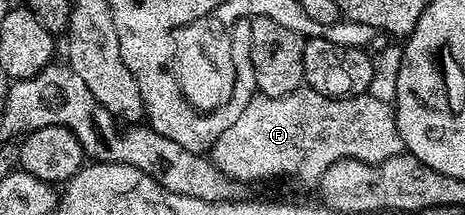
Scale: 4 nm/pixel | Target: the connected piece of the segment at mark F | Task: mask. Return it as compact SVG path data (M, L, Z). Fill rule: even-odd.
M302 87L291 95L282 97L262 97L255 95L247 107L239 114L239 119L215 139L211 150L213 166L224 177L232 181L248 183L248 181L273 181L276 177L294 177L309 187L316 186L323 171L331 167L331 163L350 157L371 165L383 163L383 159L391 159L403 151L401 136L397 130L397 114L394 106L389 105L369 93L358 93L356 97L324 97L319 91Z

